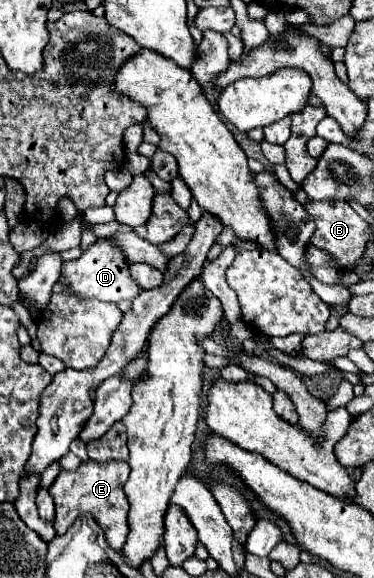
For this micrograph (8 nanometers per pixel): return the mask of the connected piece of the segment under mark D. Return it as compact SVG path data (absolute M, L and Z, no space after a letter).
M99 239L89 249L85 249L79 259L65 261L61 269L61 277L53 285L53 293L73 293L81 299L101 299L101 301L113 301L113 303L119 303L123 299L131 301L139 291L141 287L133 283L127 269L127 261L121 255L121 251L103 239Z

